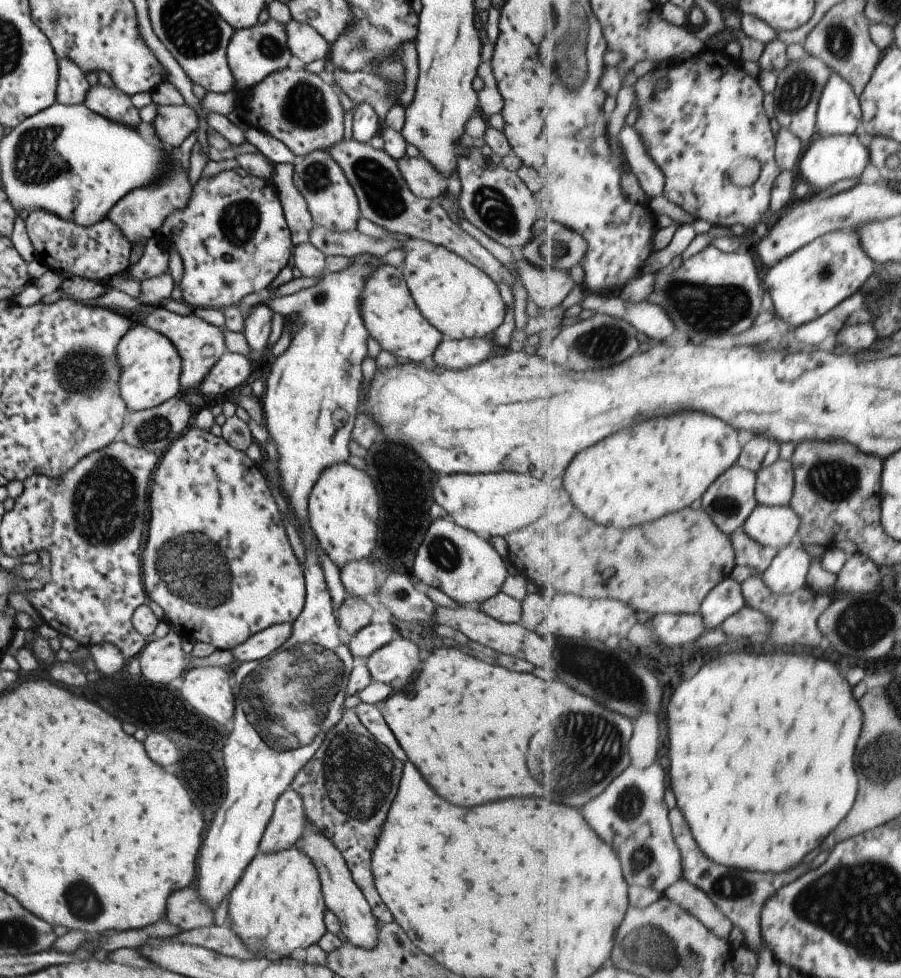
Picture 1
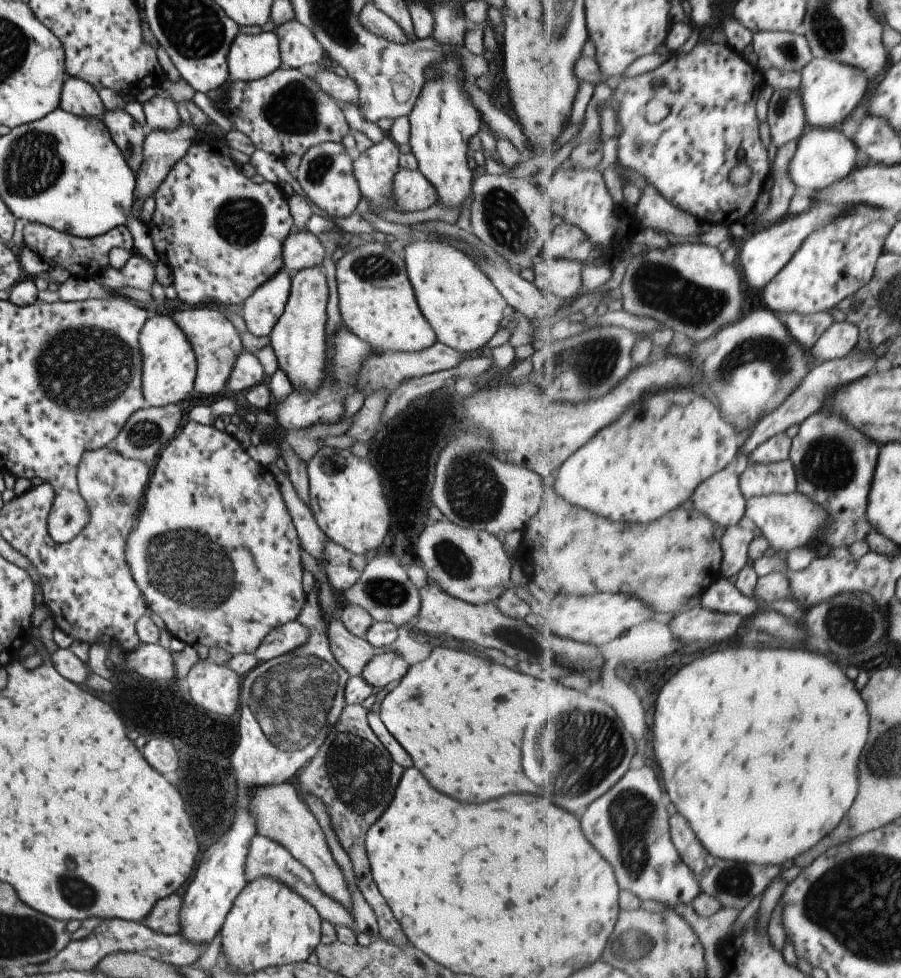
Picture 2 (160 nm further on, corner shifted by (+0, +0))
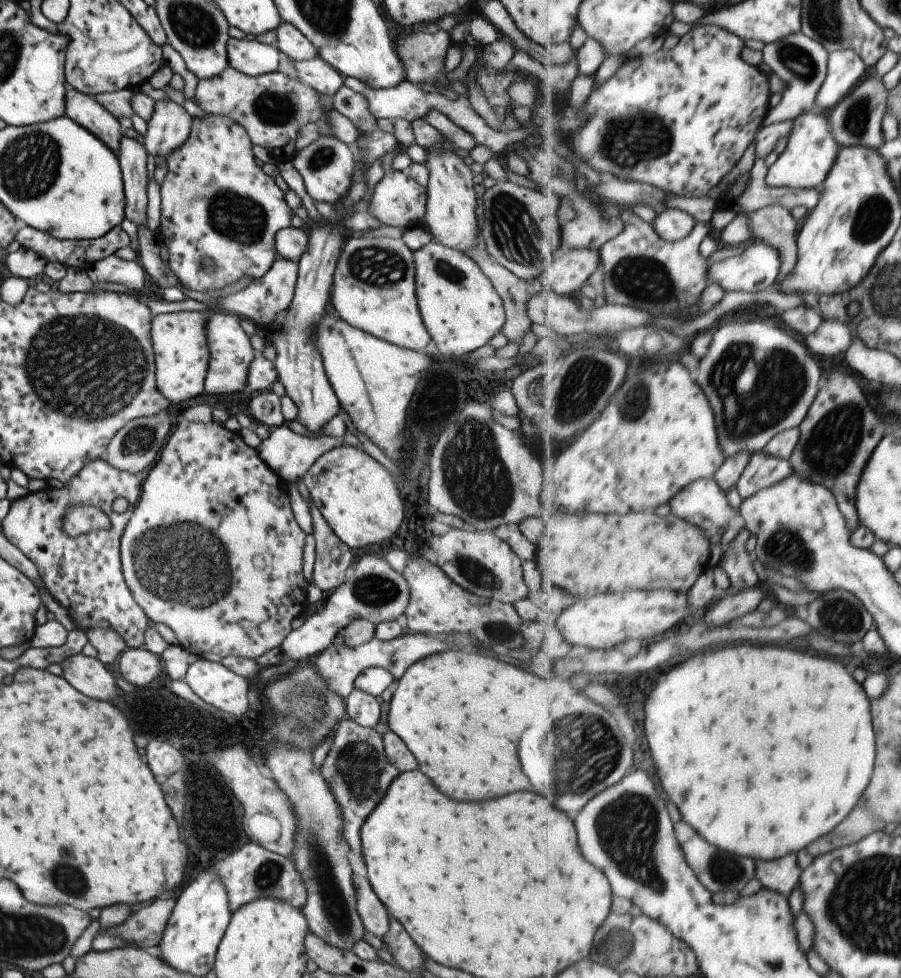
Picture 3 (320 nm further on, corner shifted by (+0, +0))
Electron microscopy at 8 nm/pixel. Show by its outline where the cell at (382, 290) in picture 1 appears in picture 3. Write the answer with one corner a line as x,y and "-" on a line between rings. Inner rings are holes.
360,235
346,240
332,276
329,309
348,325
371,333
375,338
412,351
431,349
431,340
423,326
416,305
412,251
401,241
390,237

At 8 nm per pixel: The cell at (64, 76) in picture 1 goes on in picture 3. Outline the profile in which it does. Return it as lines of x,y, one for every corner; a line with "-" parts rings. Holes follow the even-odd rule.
67,84
64,87
66,88
64,115
97,137
117,156
124,130
117,119
99,106
90,95
74,91

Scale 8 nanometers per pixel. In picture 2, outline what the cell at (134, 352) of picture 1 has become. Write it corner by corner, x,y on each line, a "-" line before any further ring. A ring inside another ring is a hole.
159,314
148,318
139,331
138,345
142,356
140,383
145,407
177,405
194,391
196,360
185,333
176,326
172,316

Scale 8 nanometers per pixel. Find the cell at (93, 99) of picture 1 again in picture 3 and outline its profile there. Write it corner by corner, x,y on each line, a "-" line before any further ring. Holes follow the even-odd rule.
122,136
117,154
124,192
124,218
136,227
145,226
145,188
150,158
146,150
137,140

